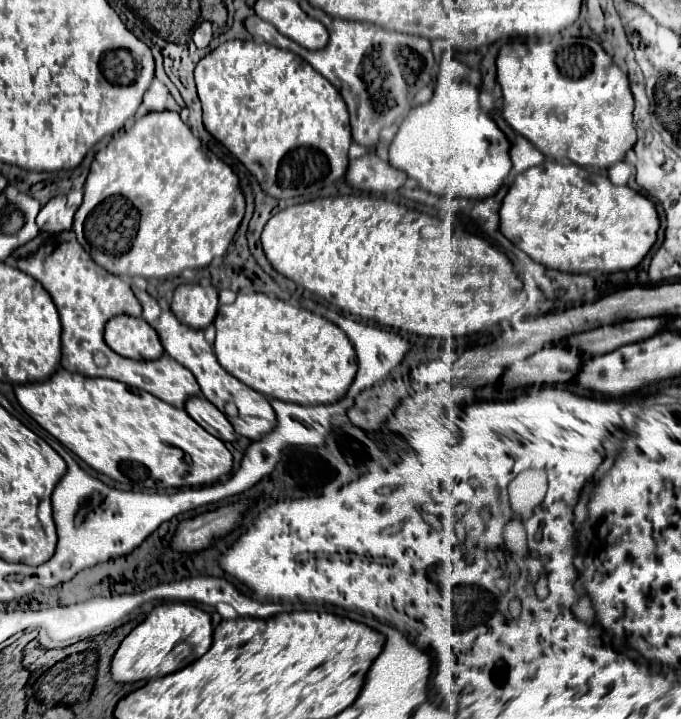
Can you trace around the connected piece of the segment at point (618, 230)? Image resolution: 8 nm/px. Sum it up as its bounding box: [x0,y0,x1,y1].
[500,161,660,273]

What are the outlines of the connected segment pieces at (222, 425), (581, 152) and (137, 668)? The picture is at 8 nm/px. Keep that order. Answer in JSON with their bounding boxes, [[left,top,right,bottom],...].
[[184,397,236,441],[498,37,636,167],[110,603,212,683]]

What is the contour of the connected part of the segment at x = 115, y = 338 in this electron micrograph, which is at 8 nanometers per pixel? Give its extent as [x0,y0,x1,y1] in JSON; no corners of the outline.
[104,317,164,359]

